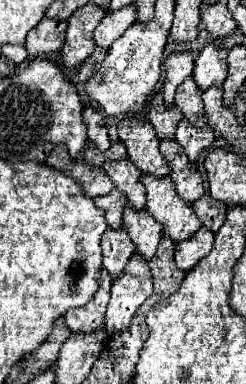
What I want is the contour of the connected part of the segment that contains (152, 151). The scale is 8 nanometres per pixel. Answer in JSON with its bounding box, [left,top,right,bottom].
[119,117,171,177]

